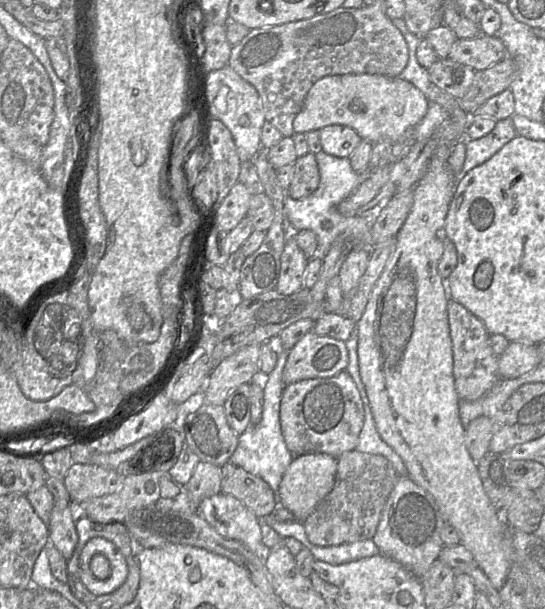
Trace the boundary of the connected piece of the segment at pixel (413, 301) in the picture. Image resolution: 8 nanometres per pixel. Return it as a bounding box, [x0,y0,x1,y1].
[357,143,511,590]

